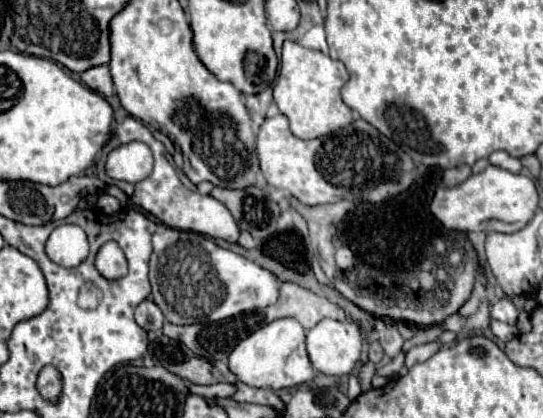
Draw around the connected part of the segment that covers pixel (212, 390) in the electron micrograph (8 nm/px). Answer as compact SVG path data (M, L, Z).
M219 382L219 384L209 384L209 386L201 386L201 384L189 384L189 390L193 394L203 394L205 398L229 398L235 388L231 384Z

